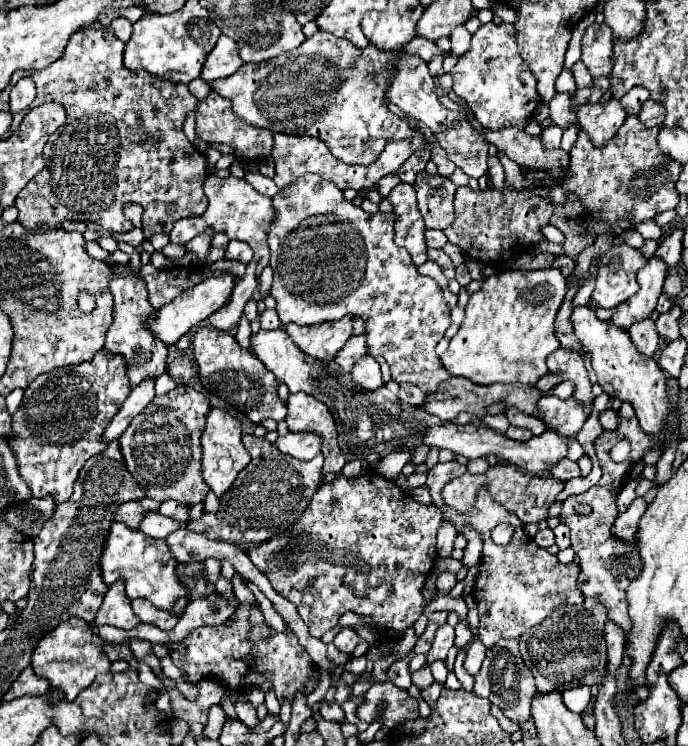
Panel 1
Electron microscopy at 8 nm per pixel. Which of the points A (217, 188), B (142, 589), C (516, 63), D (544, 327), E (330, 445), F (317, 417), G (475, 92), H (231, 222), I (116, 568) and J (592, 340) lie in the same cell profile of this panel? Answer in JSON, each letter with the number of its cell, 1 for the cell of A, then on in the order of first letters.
{"A":1,"B":2,"C":3,"D":4,"E":5,"F":5,"G":3,"H":1,"I":2,"J":6}

